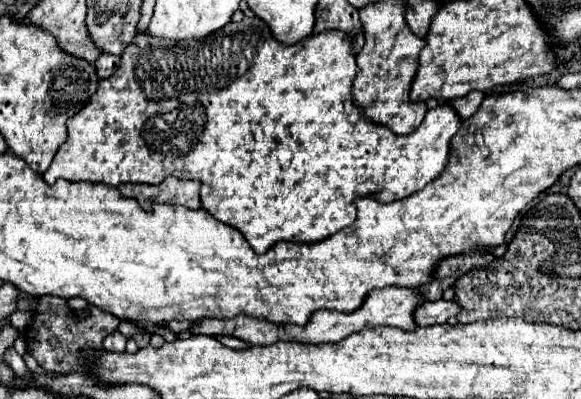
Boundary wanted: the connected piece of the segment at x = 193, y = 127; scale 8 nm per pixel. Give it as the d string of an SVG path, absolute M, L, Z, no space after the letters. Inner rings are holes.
M245 17L241 23L227 23L215 37L215 33L209 33L203 37L203 41L167 41L163 37L151 37L149 31L137 31L133 41L127 45L127 49L121 55L119 69L111 75L111 79L103 79L99 83L99 89L95 91L95 97L75 115L67 121L69 137L59 147L59 153L55 155L51 167L43 175L47 183L55 183L57 179L65 179L71 183L77 181L93 181L93 183L107 183L107 185L121 185L121 183L149 183L159 185L165 177L173 175L179 179L197 179L203 187L203 209L209 211L215 219L239 229L251 249L255 253L265 253L271 245L279 241L291 241L291 243L317 243L333 233L349 227L355 221L355 205L353 201L357 197L375 195L381 203L391 203L397 199L405 199L413 195L415 191L423 189L427 183L439 177L443 167L447 165L449 155L449 143L451 137L461 129L461 119L453 111L451 105L441 103L435 109L429 109L423 123L411 133L411 135L395 135L383 125L373 125L369 119L363 117L363 113L353 107L351 103L351 83L355 79L355 57L351 53L351 37L339 31L327 31L319 35L307 37L307 41L299 45L281 45L277 43L267 25L263 25L257 17L249 19ZM249 37L249 41L247 41ZM169 93L179 93L173 99L161 99L159 97L171 97Z

